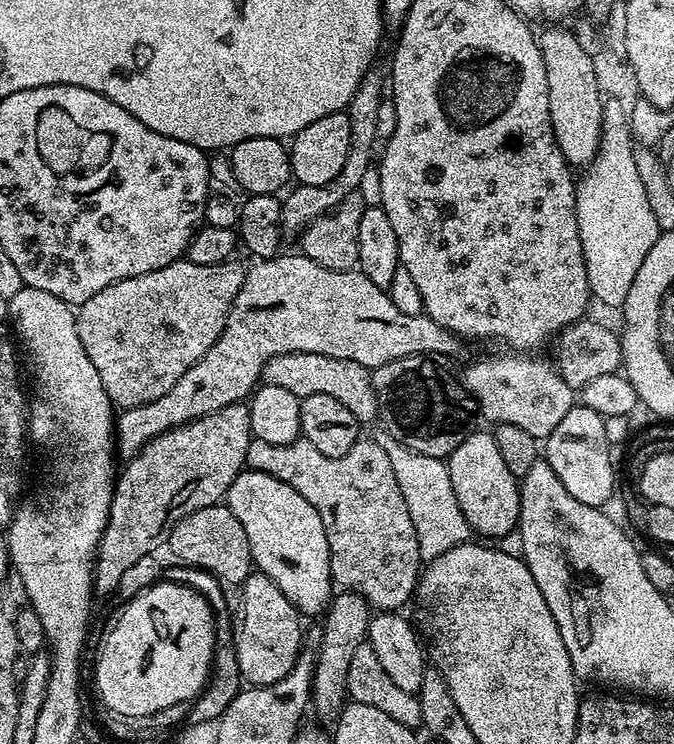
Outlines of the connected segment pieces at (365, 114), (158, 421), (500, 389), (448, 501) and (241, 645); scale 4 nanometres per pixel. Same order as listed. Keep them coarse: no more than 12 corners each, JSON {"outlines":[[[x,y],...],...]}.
{"outlines":[[[368,71],[346,109],[350,154],[322,186],[293,187],[281,233],[299,234],[357,191],[373,167],[385,77]],[[256,260],[226,326],[114,444],[247,401],[278,354],[369,370],[452,356],[461,337],[402,314],[359,272]],[[512,356],[469,366],[493,425],[537,438],[570,414],[551,363]],[[383,430],[421,561],[469,543],[447,463]],[[266,574],[244,579],[241,677],[273,684],[301,655],[301,613]]]}

